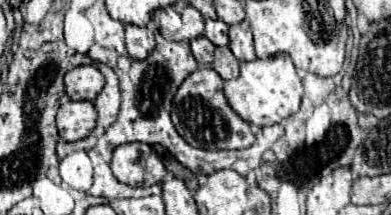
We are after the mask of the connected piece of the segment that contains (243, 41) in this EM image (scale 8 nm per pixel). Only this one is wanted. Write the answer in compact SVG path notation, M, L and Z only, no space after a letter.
M241 21L241 23L229 27L229 49L233 51L233 55L239 61L253 61L255 59L251 27L247 21Z

